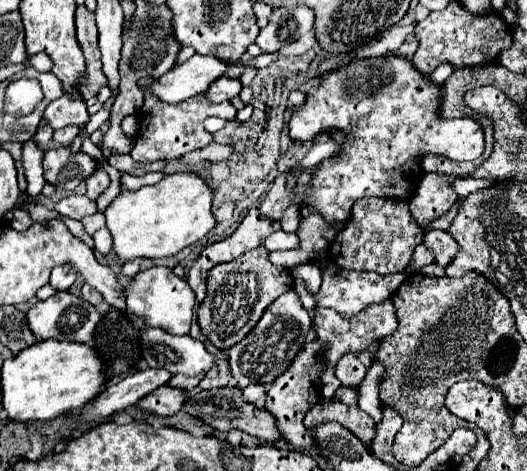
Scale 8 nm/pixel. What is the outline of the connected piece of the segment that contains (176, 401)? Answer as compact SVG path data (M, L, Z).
M162 386L162 388L154 390L150 396L144 396L138 402L138 406L142 410L148 410L148 412L156 414L156 416L174 416L176 412L182 410L186 398L188 398L186 390Z

